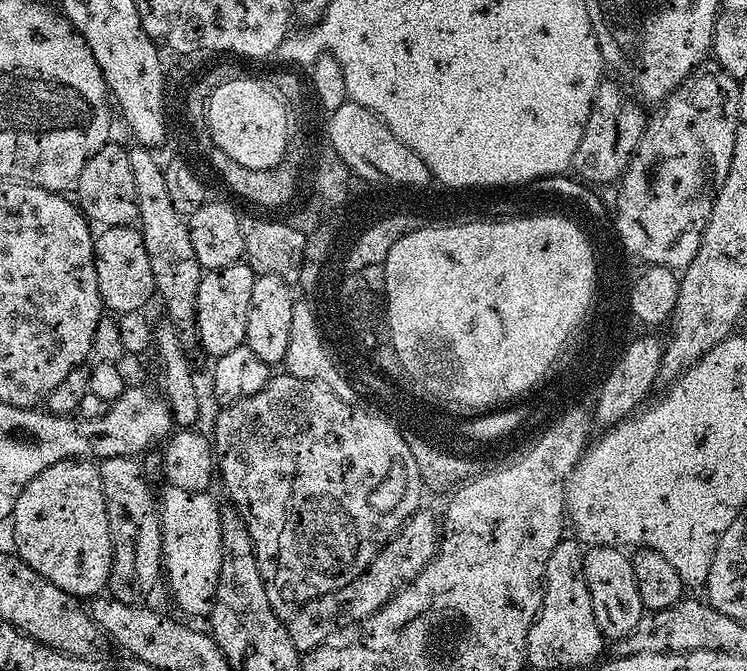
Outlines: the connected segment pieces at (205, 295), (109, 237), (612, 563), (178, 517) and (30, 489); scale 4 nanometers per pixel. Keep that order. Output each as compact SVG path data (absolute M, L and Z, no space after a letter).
M247 262L205 271L198 282L196 303L196 340L212 358L227 354L246 338L246 314L250 310L250 293L254 291L256 273Z
M139 227L104 228L95 233L94 239L94 266L98 270L98 290L105 309L112 314L147 309L148 299L156 296L156 283Z
M598 544L589 547L584 553L584 577L586 586L590 590L590 606L594 606L594 622L598 622L598 630L604 636L605 641L615 642L626 638L634 626L645 614L645 606L638 594L638 578L634 578L634 566L629 553L611 544Z
M165 487L165 492L158 496L160 510L160 537L162 538L162 572L166 577L166 588L172 591L172 600L184 612L192 616L207 617L212 611L212 599L218 586L218 574L224 557L222 546L222 526L220 525L219 503L211 500L208 492L191 492Z
M63 460L38 474L18 494L18 502L10 517L16 555L22 557L42 578L54 582L58 590L77 598L101 595L108 587L112 565L110 526L106 522L106 498L102 494L99 467L91 460Z

